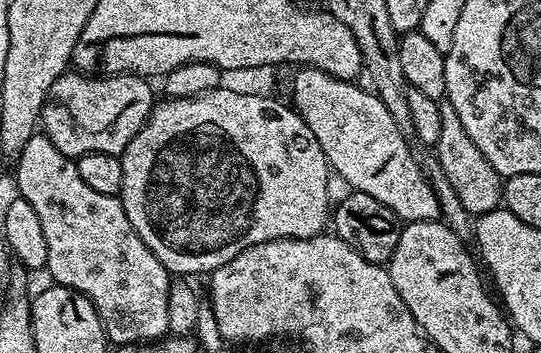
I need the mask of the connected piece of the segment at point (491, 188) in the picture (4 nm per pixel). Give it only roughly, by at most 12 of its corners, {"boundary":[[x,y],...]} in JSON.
{"boundary":[[440,103],[438,163],[468,214],[502,201],[502,175]]}

